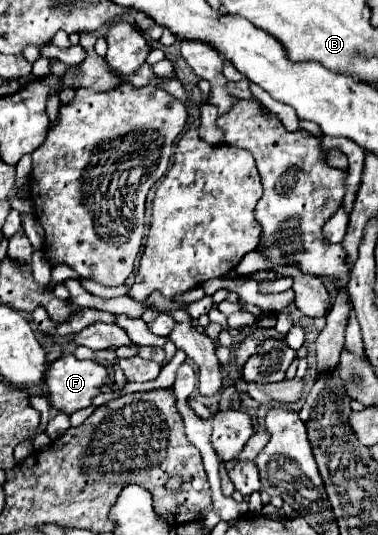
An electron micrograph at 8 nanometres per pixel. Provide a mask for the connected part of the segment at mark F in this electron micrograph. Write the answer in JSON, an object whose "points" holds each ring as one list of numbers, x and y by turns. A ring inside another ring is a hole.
{"points":[[62,355,54,363,50,363,46,373,46,393,50,395,50,403,54,409,62,409,66,415,84,409,92,403,94,397,102,393,102,387,108,383,110,371,106,365,96,361,80,361,74,355]]}

